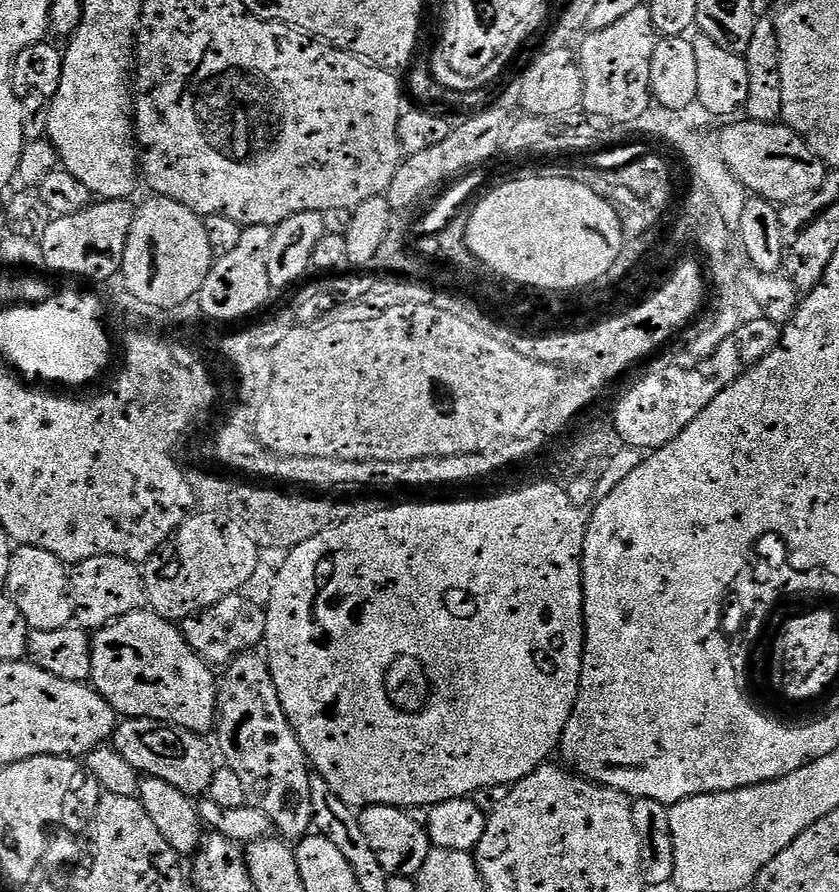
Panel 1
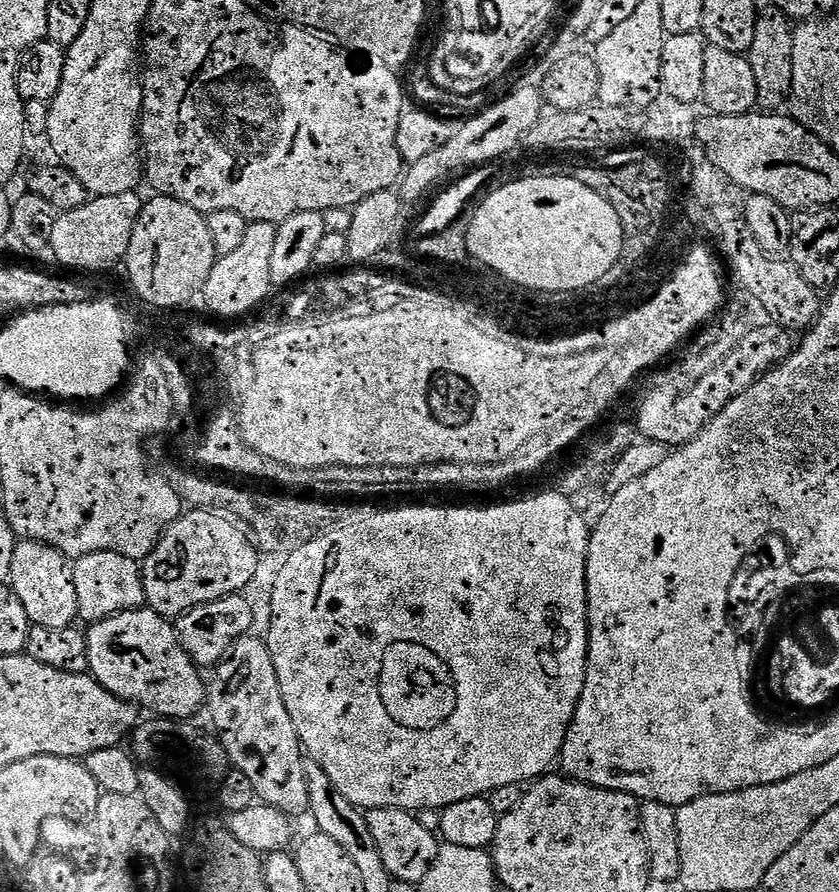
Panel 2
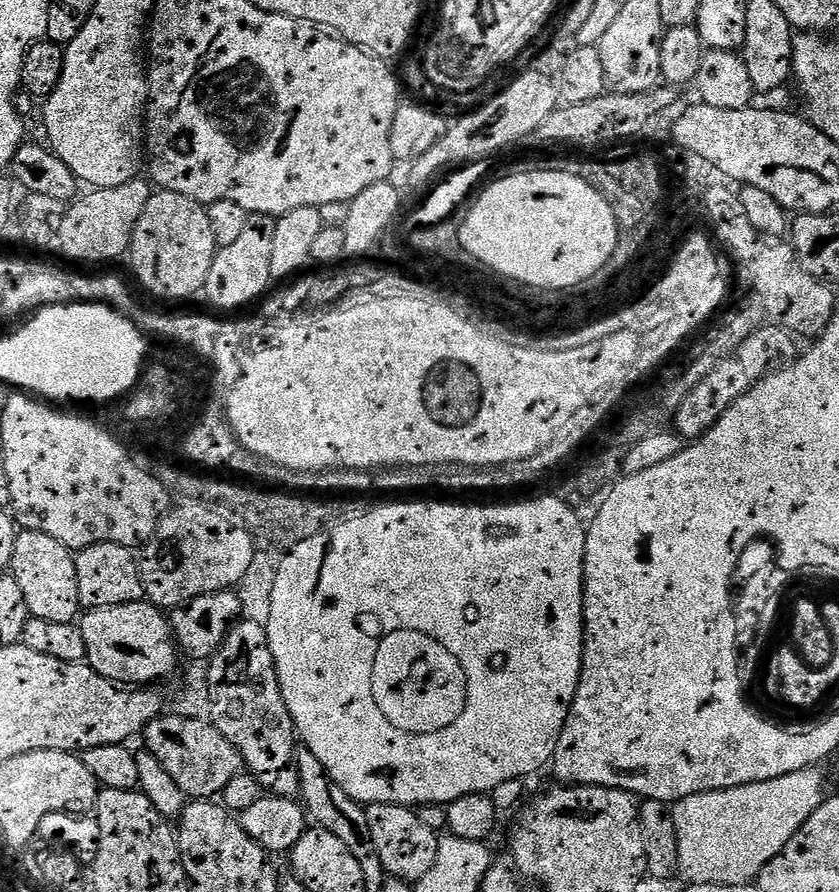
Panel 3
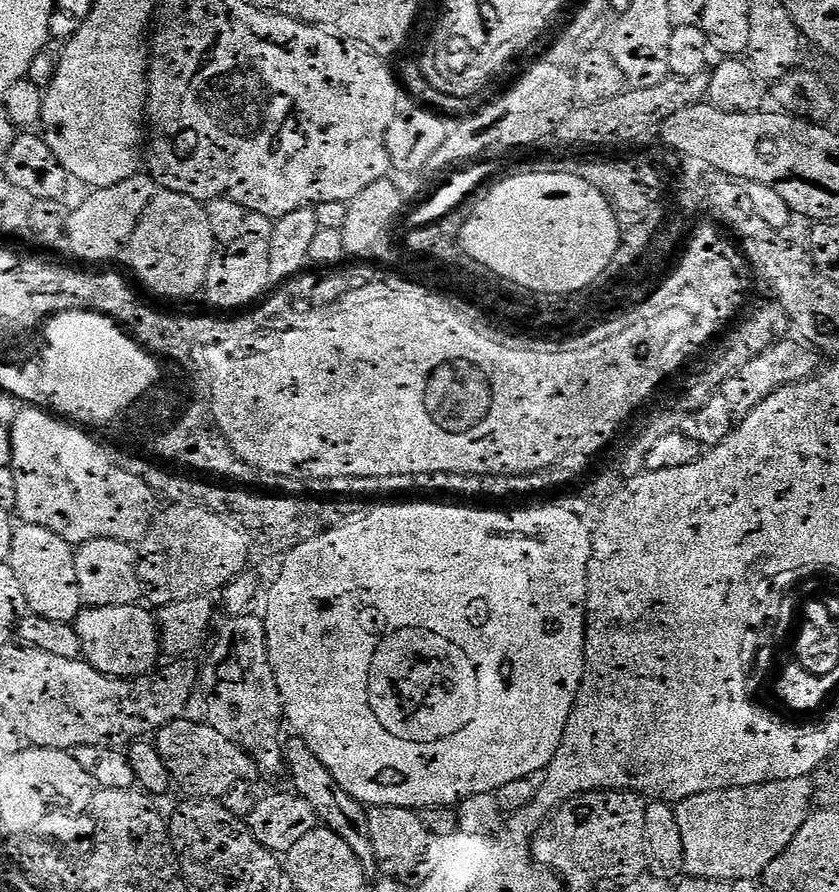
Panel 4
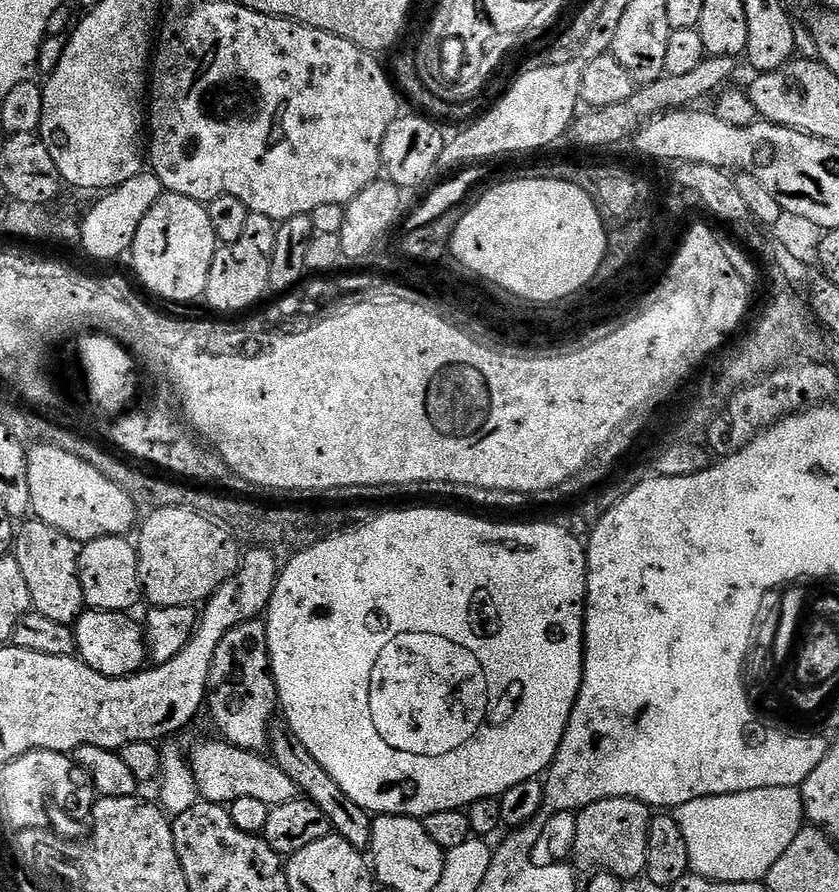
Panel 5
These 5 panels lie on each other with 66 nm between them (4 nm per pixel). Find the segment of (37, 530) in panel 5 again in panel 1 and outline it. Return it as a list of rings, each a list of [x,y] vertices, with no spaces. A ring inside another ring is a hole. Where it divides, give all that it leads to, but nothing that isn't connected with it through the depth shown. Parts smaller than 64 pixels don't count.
[[[19,545],[10,558],[10,578],[6,592],[22,610],[22,616],[26,618],[28,627],[33,632],[62,630],[73,623],[76,608],[72,605],[70,568],[50,550]]]

